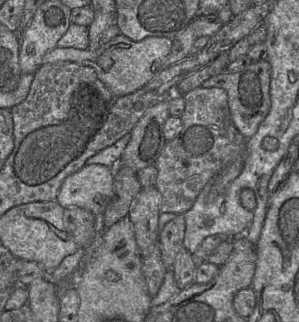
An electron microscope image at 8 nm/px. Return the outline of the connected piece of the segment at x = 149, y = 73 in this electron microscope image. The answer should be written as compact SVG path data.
M120 33L95 50L57 46L43 56L43 63L74 62L92 67L113 95L124 96L137 91L161 72L172 45L172 39L165 36L151 36L135 42Z

